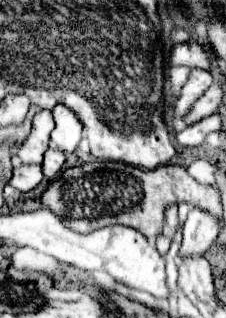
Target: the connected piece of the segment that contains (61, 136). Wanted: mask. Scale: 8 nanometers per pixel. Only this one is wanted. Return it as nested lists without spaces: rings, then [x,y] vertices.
[[[58,104],[52,110],[52,114],[54,114],[54,120],[56,120],[56,128],[52,130],[50,146],[58,148],[66,156],[70,156],[76,150],[78,142],[82,140],[82,124],[76,118],[76,114],[70,108],[66,108],[64,104]]]

